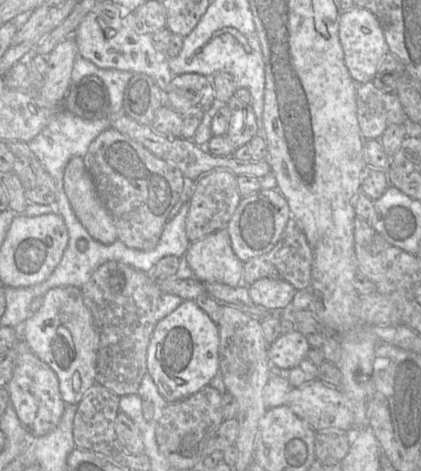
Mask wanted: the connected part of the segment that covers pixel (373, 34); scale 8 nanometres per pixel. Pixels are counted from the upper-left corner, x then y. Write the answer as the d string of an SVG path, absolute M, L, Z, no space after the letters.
M354 6L343 11L339 23L339 40L344 51L345 65L359 85L373 81L380 62L390 52L380 21L368 9Z

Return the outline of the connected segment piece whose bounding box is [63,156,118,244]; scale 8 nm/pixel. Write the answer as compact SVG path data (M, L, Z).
M73 157L64 170L64 190L71 207L89 234L103 244L115 242L117 229L100 197L83 157Z

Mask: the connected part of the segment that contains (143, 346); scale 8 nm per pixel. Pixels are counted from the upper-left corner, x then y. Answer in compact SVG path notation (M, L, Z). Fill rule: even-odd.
M108 261L81 287L84 302L99 332L96 362L97 384L118 396L137 392L147 371L147 349L157 321L159 298L163 294L151 273L132 266Z

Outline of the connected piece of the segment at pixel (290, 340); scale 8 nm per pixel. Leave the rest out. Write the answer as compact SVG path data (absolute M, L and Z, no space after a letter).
M292 331L281 334L268 346L268 358L272 366L281 371L289 371L298 366L306 358L310 345L303 334Z

